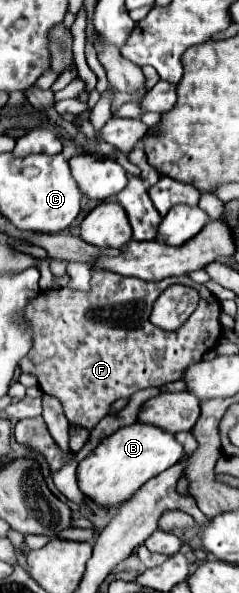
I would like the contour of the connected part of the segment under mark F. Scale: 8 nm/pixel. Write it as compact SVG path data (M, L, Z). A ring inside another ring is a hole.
M93 269L93 271L91 271L91 287L89 287L89 291L77 291L77 289L75 289L75 291L73 291L73 289L49 289L49 291L41 291L39 297L33 297L33 299L27 303L27 307L23 309L23 321L25 321L25 323L31 327L31 331L33 331L33 347L31 347L31 351L27 353L27 357L23 357L23 359L19 361L19 369L21 369L23 373L35 375L37 381L39 381L41 391L43 391L43 393L49 393L49 395L53 395L53 397L57 397L57 399L61 401L69 423L81 425L81 427L85 427L85 429L93 429L93 427L109 413L111 405L113 405L119 397L129 399L133 393L137 393L137 391L141 391L141 389L161 387L161 385L165 385L165 383L177 381L177 379L181 379L181 373L183 373L185 367L189 367L191 363L201 361L203 355L205 355L205 351L207 351L207 349L213 349L213 347L219 343L219 339L221 339L221 333L223 333L223 331L221 331L221 323L219 323L219 313L221 313L221 303L219 303L219 299L217 299L205 285L193 283L193 279L189 279L187 275L167 277L167 279L163 279L163 281L143 281L143 279L137 279L137 277L123 277L123 275L113 273L113 271L107 271L107 269ZM173 283L185 283L185 285L189 285L189 287L195 287L197 291L201 291L201 301L199 301L199 307L195 309L195 313L193 313L179 329L175 329L175 331L163 331L163 329L155 327L155 325L149 321L149 315L151 315L151 309L153 309L155 299L163 293L163 289L171 287Z

